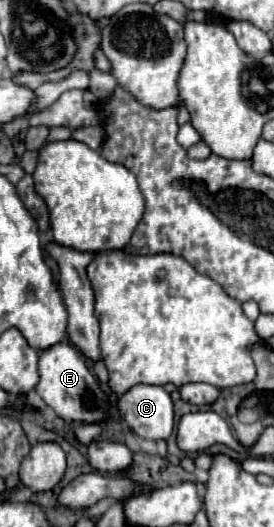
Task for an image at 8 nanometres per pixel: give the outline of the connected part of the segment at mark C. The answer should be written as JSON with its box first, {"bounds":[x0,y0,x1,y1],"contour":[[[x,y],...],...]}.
{"bounds":[119,384,173,440],"contour":[[[137,384],[119,398],[119,412],[131,430],[149,440],[167,440],[173,432],[173,402],[161,386]]]}

